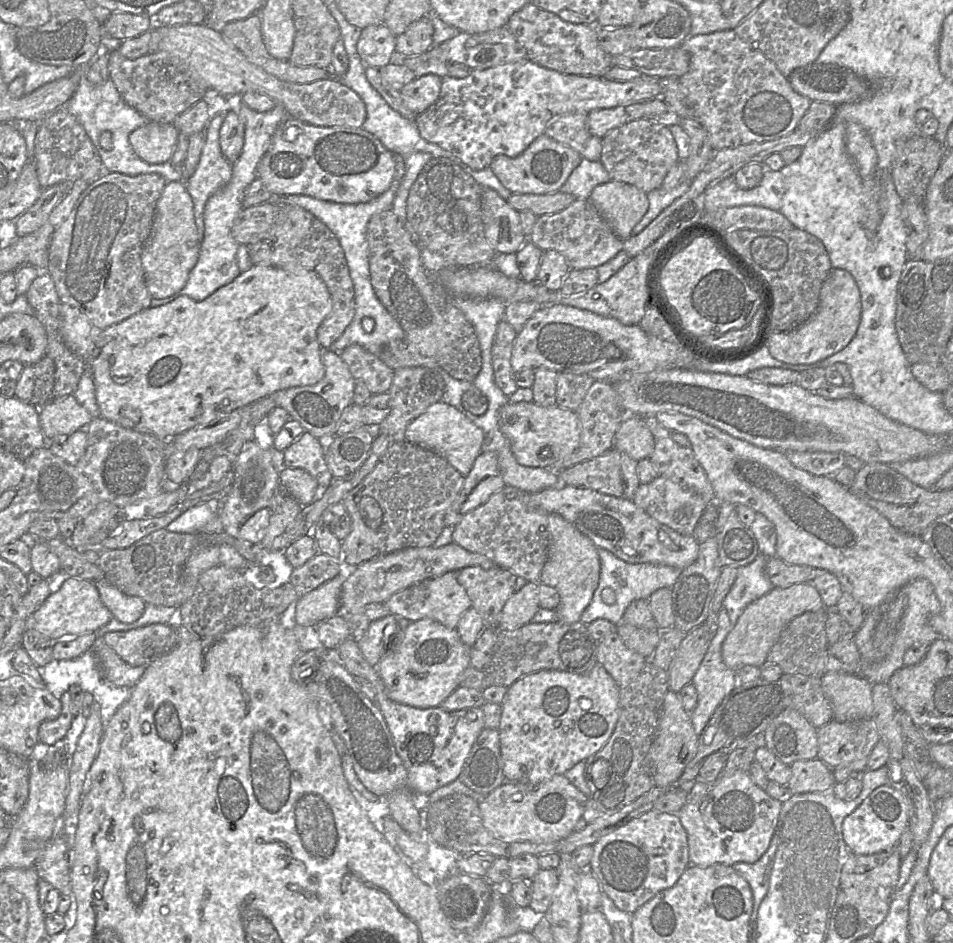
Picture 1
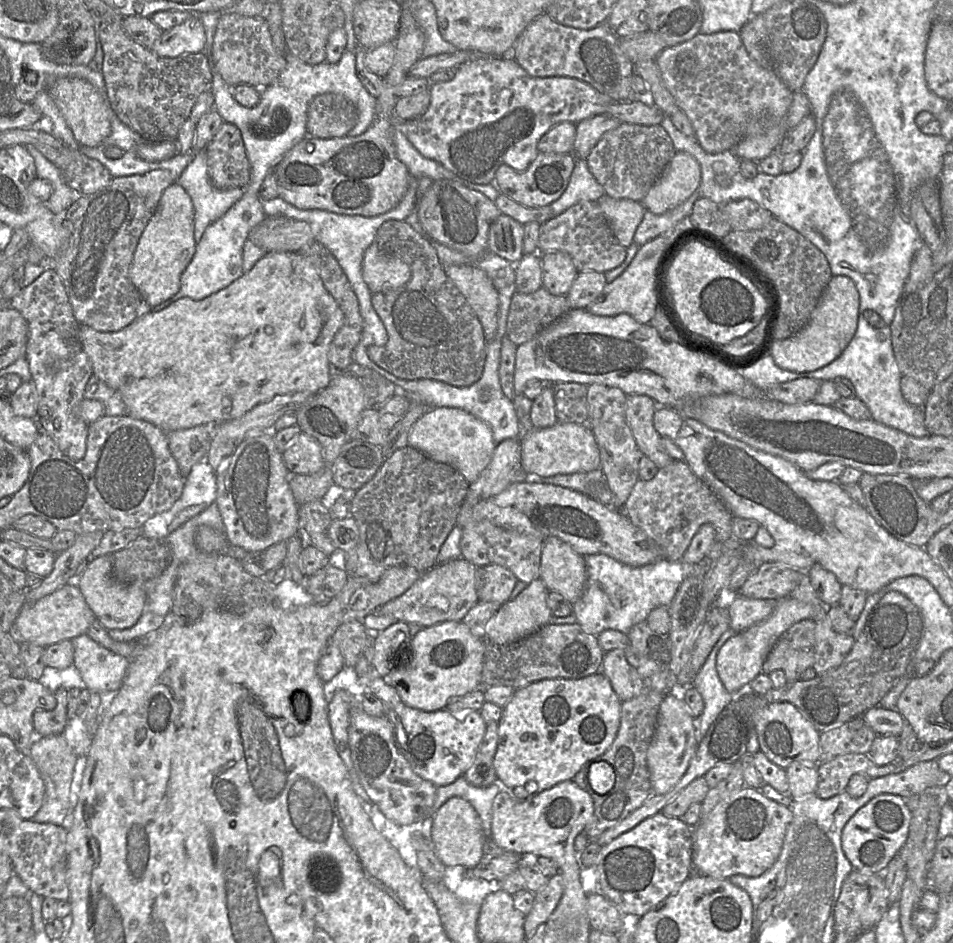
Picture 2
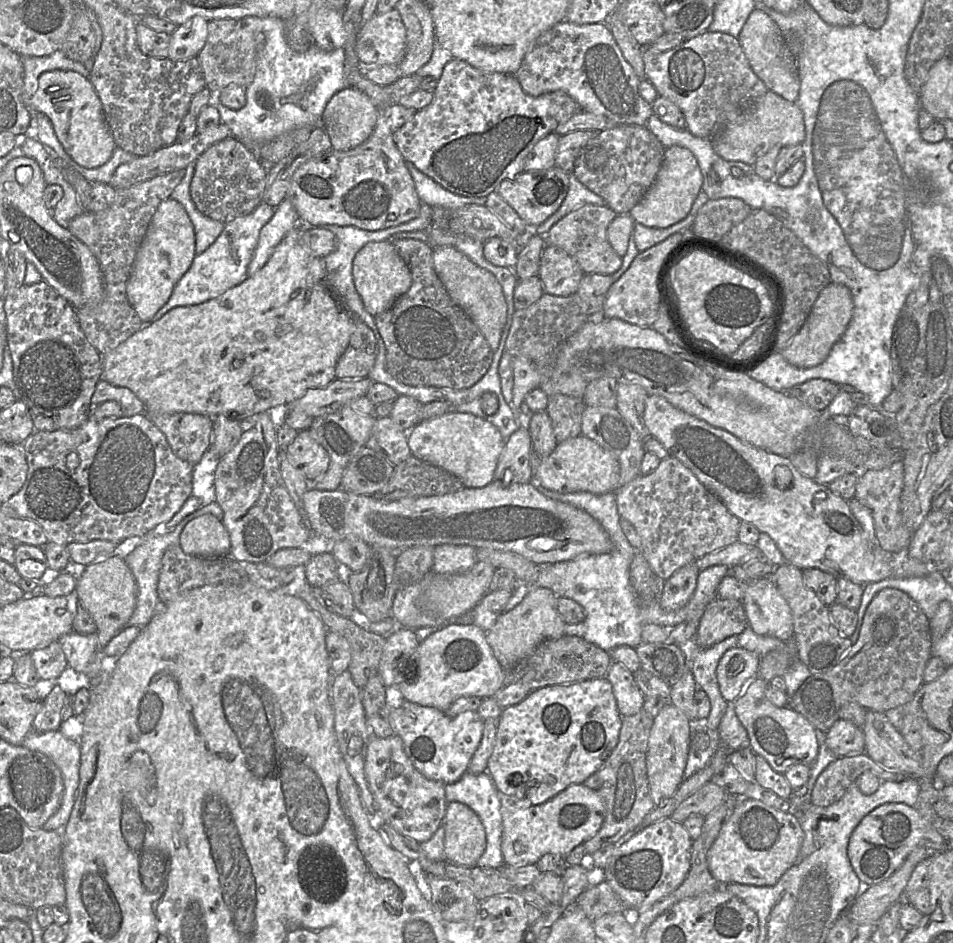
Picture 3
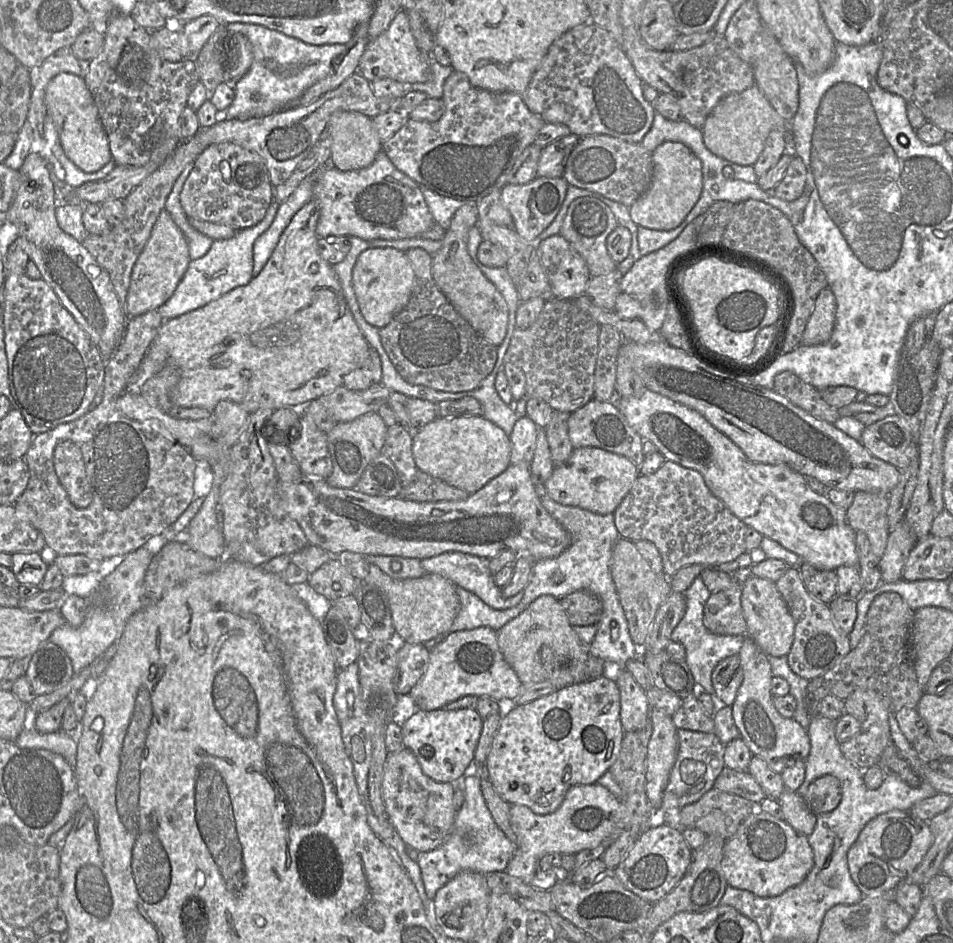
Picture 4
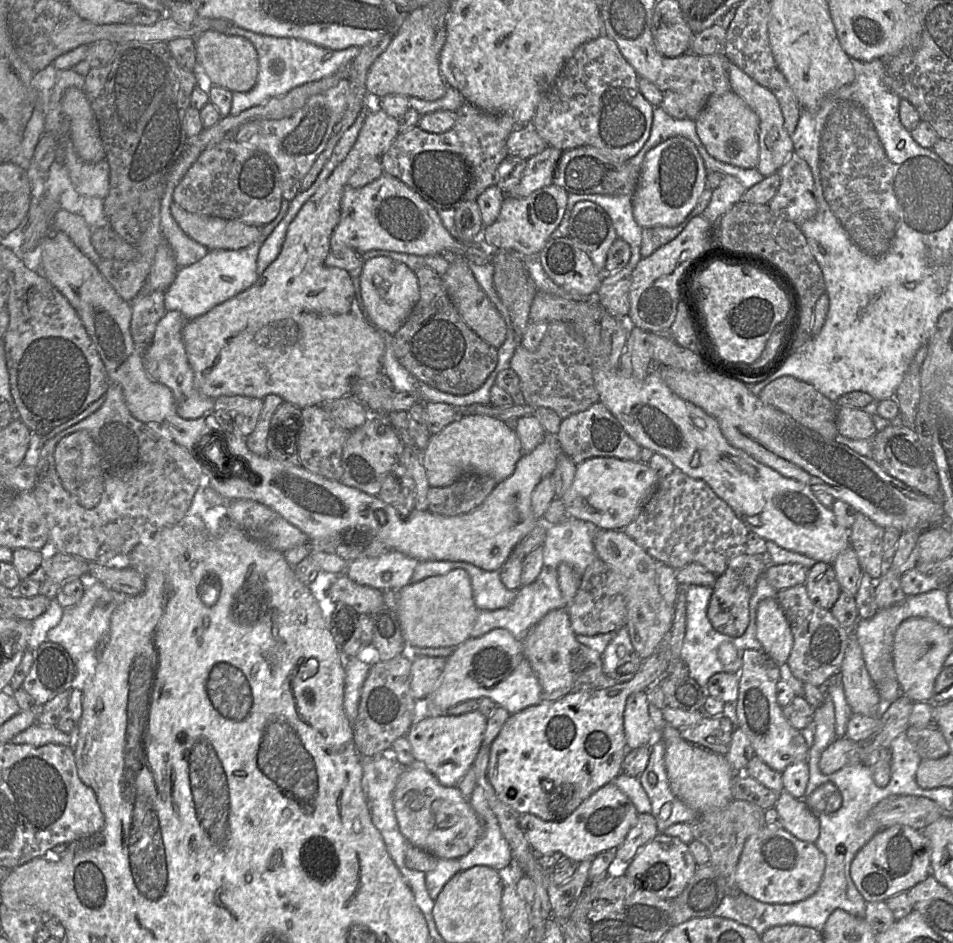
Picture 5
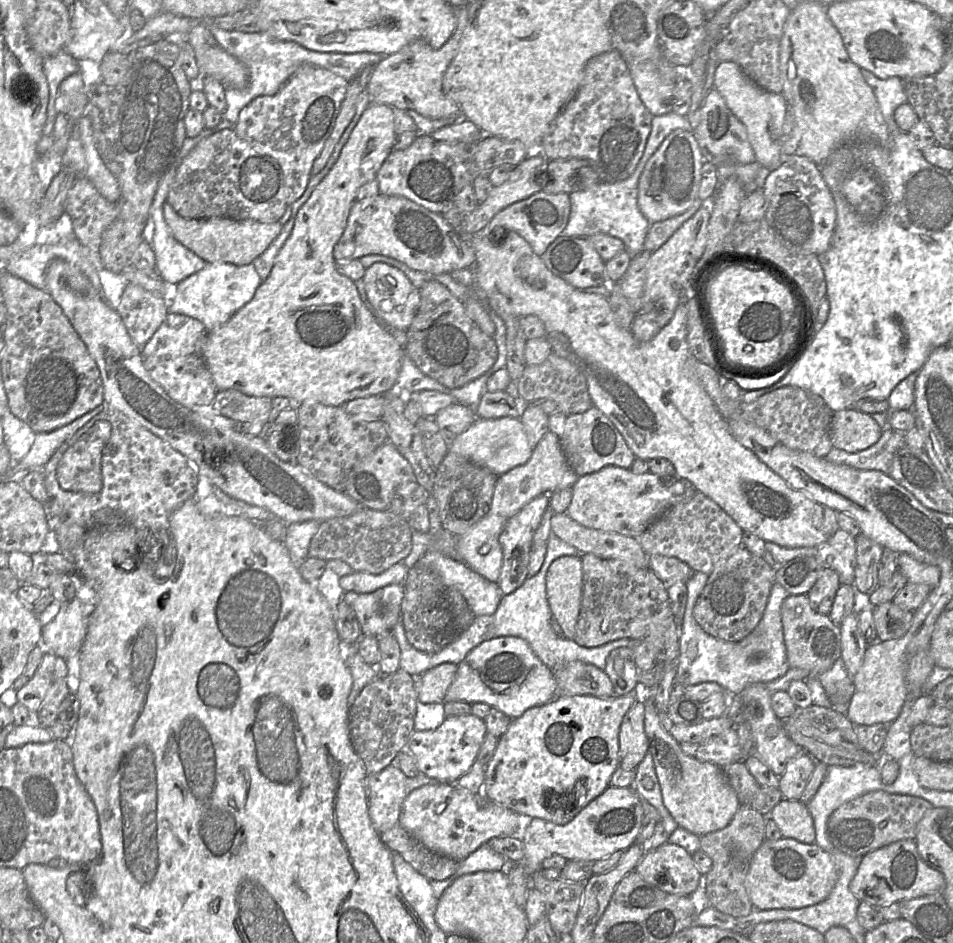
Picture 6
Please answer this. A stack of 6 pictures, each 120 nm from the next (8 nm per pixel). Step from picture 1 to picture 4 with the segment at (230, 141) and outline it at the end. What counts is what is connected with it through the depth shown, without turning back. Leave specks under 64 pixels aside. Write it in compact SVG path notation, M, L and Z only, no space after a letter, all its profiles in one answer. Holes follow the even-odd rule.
M231 142L209 145L194 161L194 168L180 193L188 217L240 230L260 222L274 201L274 186L264 159Z

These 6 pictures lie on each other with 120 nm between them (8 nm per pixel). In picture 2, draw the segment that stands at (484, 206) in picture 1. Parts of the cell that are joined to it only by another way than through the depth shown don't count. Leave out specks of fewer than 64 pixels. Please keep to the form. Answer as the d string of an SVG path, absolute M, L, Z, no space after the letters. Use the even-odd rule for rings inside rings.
M501 214L490 225L487 250L515 265L523 254L523 225Z

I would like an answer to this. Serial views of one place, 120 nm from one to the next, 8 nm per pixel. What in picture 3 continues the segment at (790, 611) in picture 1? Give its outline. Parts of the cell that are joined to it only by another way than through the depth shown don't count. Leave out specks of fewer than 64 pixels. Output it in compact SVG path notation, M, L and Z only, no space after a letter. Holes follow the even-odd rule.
M741 647L728 649L718 662L716 677L719 690L727 702L732 702L746 685L758 675L760 657Z

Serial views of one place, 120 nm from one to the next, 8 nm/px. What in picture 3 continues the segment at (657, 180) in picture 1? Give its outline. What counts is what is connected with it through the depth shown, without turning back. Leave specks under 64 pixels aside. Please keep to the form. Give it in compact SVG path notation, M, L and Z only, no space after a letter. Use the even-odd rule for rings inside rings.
M646 125L616 126L598 131L574 162L572 173L590 191L602 197L617 214L628 213L653 185L665 148Z

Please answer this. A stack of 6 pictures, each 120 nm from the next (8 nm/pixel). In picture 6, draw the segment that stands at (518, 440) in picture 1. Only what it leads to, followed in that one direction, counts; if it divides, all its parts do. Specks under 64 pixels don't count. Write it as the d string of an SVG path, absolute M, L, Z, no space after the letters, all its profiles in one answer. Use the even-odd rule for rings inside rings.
M605 466L597 472L578 477L566 514L578 524L603 532L637 539L670 507L690 499L698 492L687 480L659 478L649 471L633 474L630 469Z

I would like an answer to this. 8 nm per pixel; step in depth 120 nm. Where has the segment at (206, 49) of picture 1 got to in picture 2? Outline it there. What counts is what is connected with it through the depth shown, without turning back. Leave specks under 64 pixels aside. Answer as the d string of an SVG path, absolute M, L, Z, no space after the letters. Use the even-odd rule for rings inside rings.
M324 93L313 98L307 111L308 135L338 138L348 135L358 121L357 109L342 94Z

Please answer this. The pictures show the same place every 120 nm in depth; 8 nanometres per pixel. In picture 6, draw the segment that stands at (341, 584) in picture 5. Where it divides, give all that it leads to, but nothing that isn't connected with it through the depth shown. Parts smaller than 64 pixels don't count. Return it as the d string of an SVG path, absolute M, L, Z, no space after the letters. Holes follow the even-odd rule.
M392 584L377 589L371 593L344 592L343 601L355 612L362 635L371 635L376 638L392 633L396 623L401 620L401 604L404 596L403 584Z

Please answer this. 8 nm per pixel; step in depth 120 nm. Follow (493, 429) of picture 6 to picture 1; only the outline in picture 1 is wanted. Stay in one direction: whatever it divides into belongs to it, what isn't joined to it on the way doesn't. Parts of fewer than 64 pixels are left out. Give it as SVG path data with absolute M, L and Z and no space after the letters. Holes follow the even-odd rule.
M437 402L411 421L405 431L405 441L420 445L445 458L459 473L466 477L474 461L482 452L483 431L455 407Z

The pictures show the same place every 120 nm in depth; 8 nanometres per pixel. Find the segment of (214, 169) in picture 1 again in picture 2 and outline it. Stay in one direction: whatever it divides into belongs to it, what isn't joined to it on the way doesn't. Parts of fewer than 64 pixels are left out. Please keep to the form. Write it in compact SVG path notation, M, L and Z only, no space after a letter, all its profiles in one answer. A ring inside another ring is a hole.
M204 149L192 154L192 160L175 183L183 187L191 198L196 244L200 242L205 229L222 217L244 192L244 188L220 190L213 186Z

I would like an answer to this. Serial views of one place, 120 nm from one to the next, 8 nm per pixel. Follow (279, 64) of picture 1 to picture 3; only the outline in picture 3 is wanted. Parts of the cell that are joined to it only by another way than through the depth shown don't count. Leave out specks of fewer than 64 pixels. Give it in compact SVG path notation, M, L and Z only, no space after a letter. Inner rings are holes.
M243 19L209 21L206 43L197 56L203 69L206 87L212 93L217 93L229 86L248 86L254 79L259 52L264 45L264 35L255 32Z

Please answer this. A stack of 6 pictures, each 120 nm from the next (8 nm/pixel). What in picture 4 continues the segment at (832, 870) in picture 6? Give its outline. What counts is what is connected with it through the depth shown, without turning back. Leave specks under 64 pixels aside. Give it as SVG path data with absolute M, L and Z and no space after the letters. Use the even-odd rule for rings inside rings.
M756 805L756 807L757 810L740 825L734 836L725 842L723 847L722 862L721 862L722 871L727 884L731 887L750 891L753 894L763 898L775 897L781 895L789 888L794 887L804 881L804 879L807 877L807 875L809 874L809 872L812 870L814 866L814 854L809 844L808 836L805 836L799 833L798 831L796 831L795 829L793 829L786 821L777 819L771 816L770 814L761 811L759 805Z

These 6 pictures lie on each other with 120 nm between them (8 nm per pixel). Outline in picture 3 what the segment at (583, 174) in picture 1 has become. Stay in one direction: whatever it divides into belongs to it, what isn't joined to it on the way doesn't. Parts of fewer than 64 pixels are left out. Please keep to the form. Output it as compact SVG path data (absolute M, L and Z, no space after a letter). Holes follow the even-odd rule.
M569 174L569 184L567 194L558 210L547 218L543 223L533 228L535 234L545 236L550 228L561 218L584 204L594 204L598 206L607 206L602 197L596 195L583 184L581 184L574 174Z

